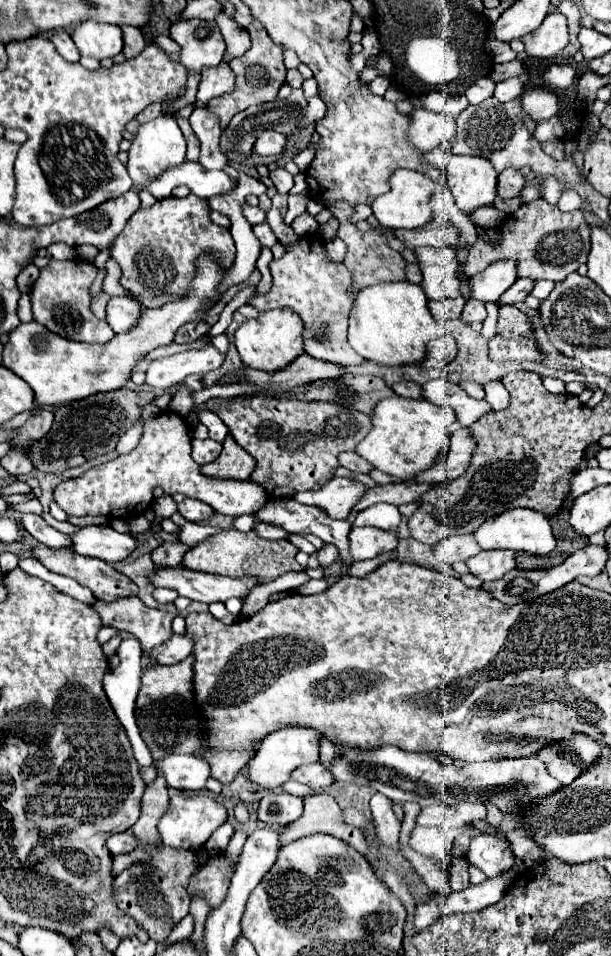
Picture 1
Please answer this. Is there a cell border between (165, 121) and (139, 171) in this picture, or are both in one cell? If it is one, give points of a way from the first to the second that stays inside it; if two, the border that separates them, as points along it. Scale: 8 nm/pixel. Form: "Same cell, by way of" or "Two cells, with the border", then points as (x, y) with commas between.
Same cell, by way of (132, 168)

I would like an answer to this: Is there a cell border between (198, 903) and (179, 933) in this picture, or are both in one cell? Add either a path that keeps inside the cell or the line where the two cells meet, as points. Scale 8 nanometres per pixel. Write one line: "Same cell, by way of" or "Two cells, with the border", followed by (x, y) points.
Two cells, with the border (188, 939), (194, 932), (194, 918), (193, 915), (190, 913)

